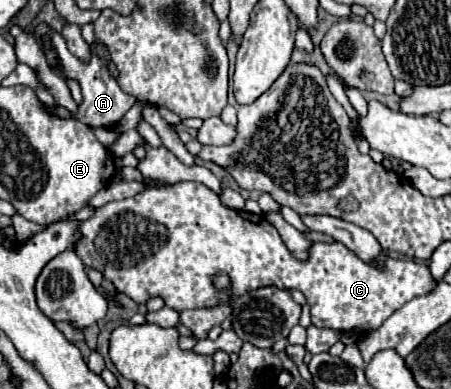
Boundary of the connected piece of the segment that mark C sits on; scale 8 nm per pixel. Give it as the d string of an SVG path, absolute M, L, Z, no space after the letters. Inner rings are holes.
M181 181L171 187L155 187L127 197L121 201L111 201L105 207L97 209L93 217L81 223L81 241L75 245L75 253L81 261L97 269L109 279L121 293L131 297L135 303L145 303L151 295L157 295L165 301L167 307L175 311L211 307L219 301L235 299L247 291L259 287L279 287L279 289L299 289L309 307L311 321L315 327L331 327L337 331L361 329L363 333L377 329L387 317L391 317L399 307L403 307L413 297L425 295L435 287L435 281L425 263L403 261L381 257L379 269L363 263L353 251L341 243L313 243L307 261L297 261L291 257L289 249L281 241L277 229L261 215L247 211L235 211L221 205L219 197L201 183ZM219 271L229 273L233 281L231 293L217 293L211 285L213 275Z

